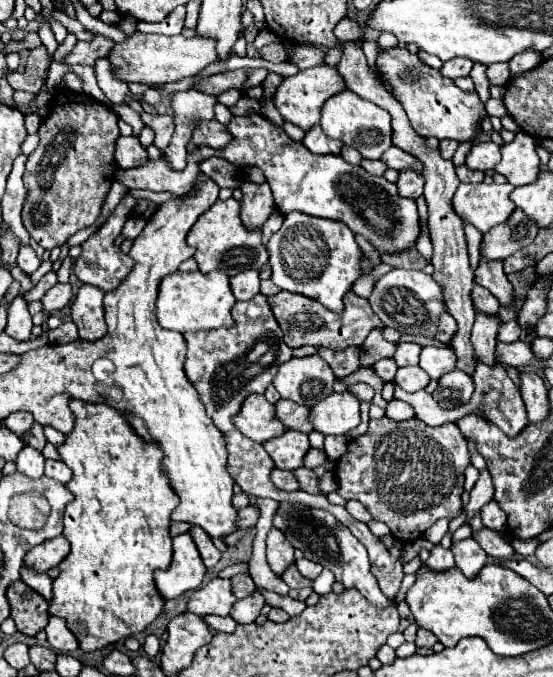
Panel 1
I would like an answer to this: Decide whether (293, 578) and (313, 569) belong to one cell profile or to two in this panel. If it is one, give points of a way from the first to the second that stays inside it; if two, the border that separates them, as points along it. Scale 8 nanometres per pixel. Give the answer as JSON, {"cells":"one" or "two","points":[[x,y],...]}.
{"cells":"two","points":[[295,563],[296,568],[298,568],[298,572],[300,572],[302,576],[305,576],[306,578],[309,578],[313,581]]}

